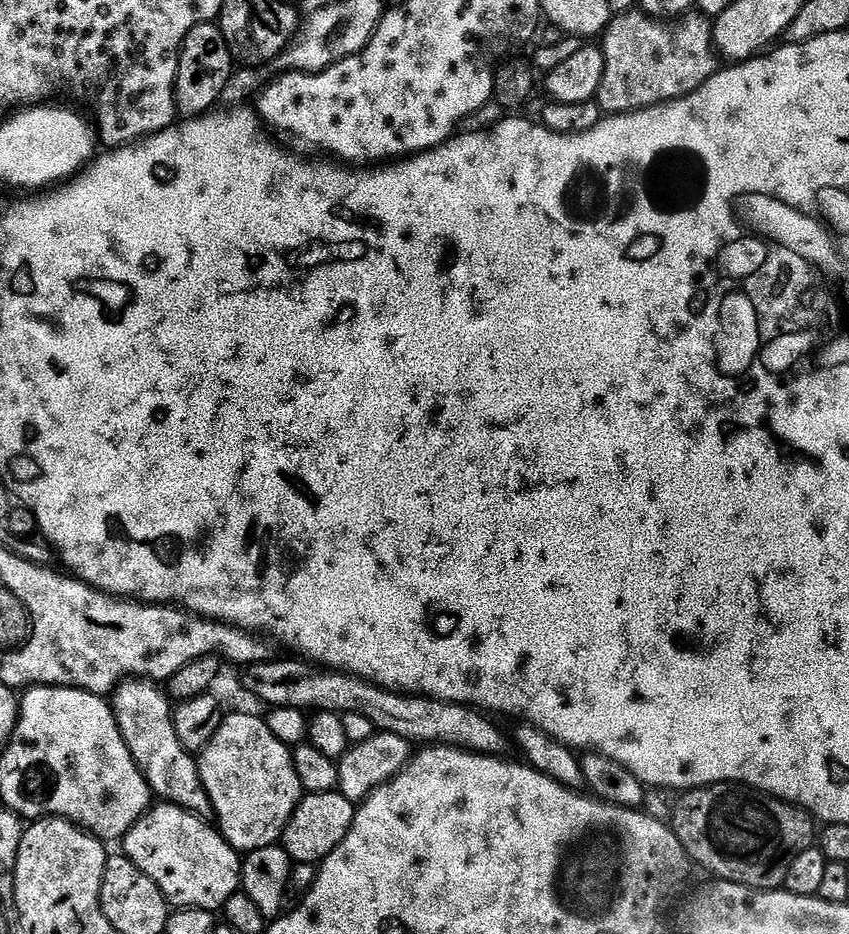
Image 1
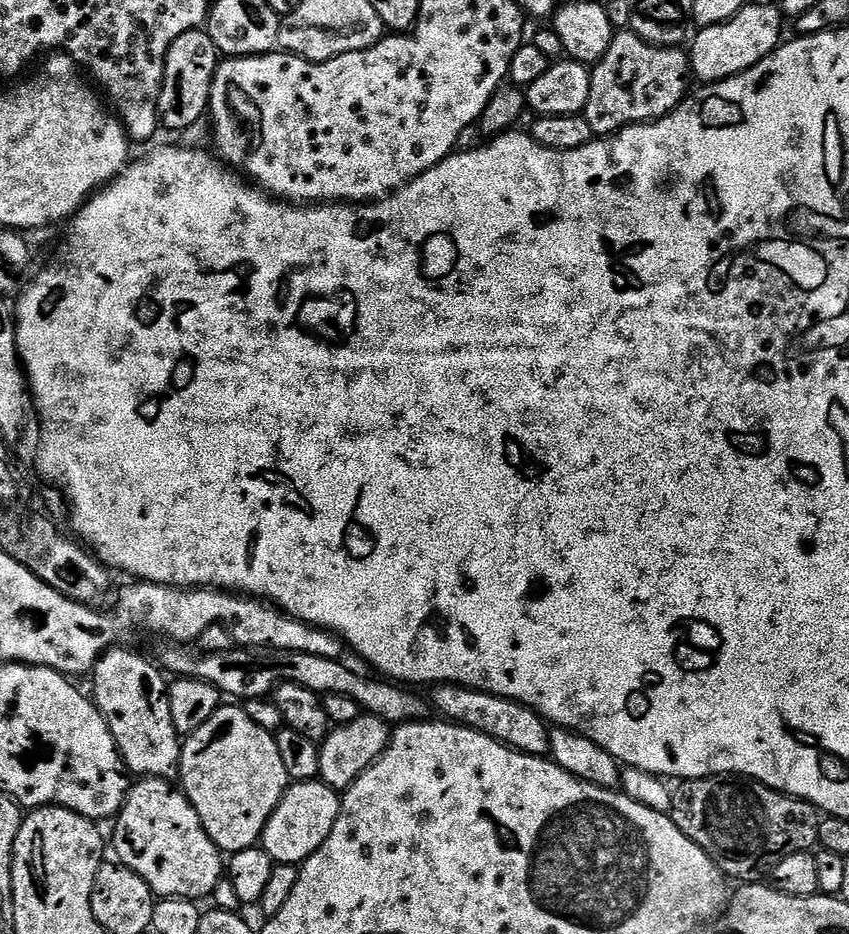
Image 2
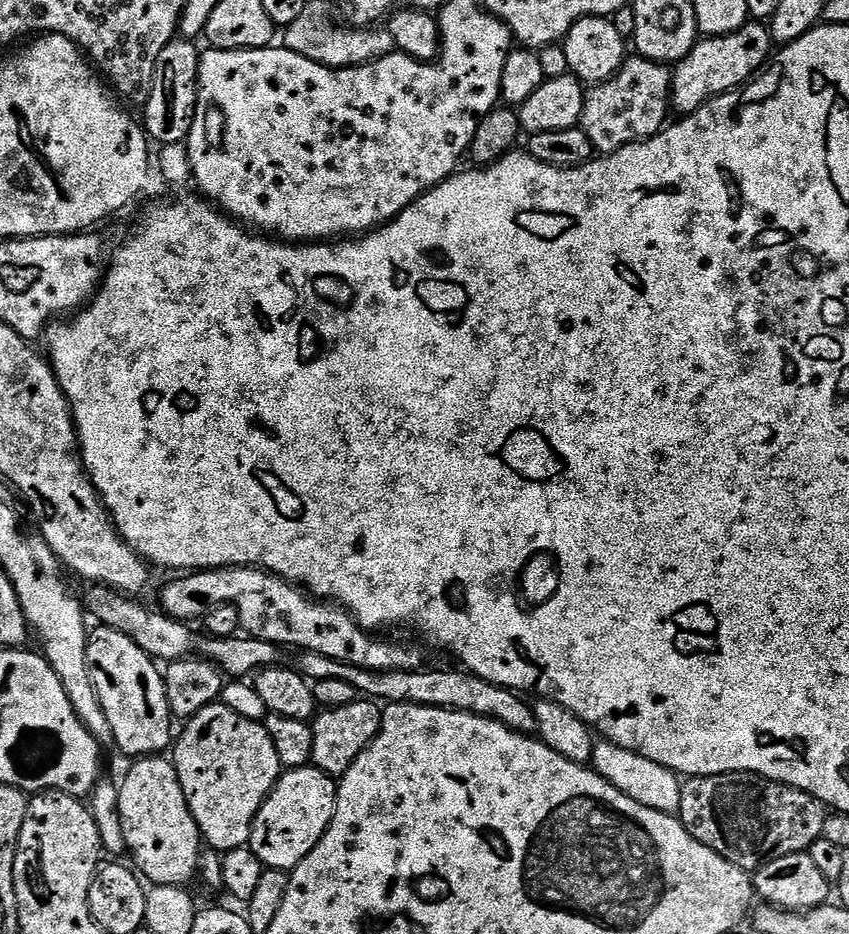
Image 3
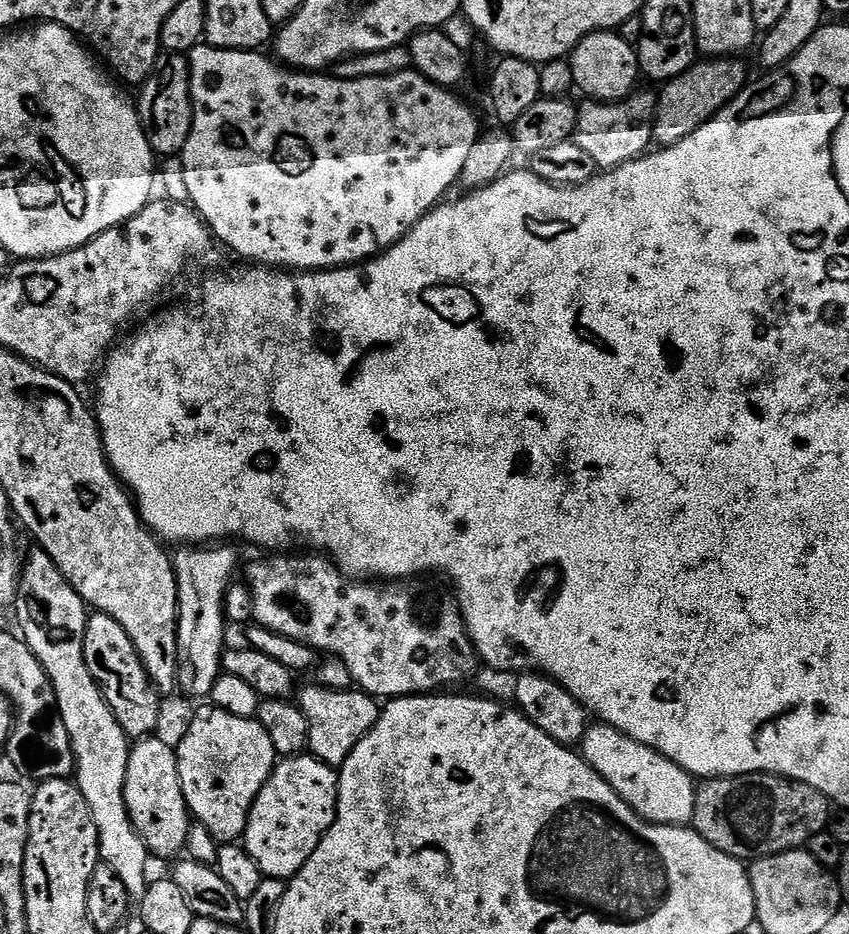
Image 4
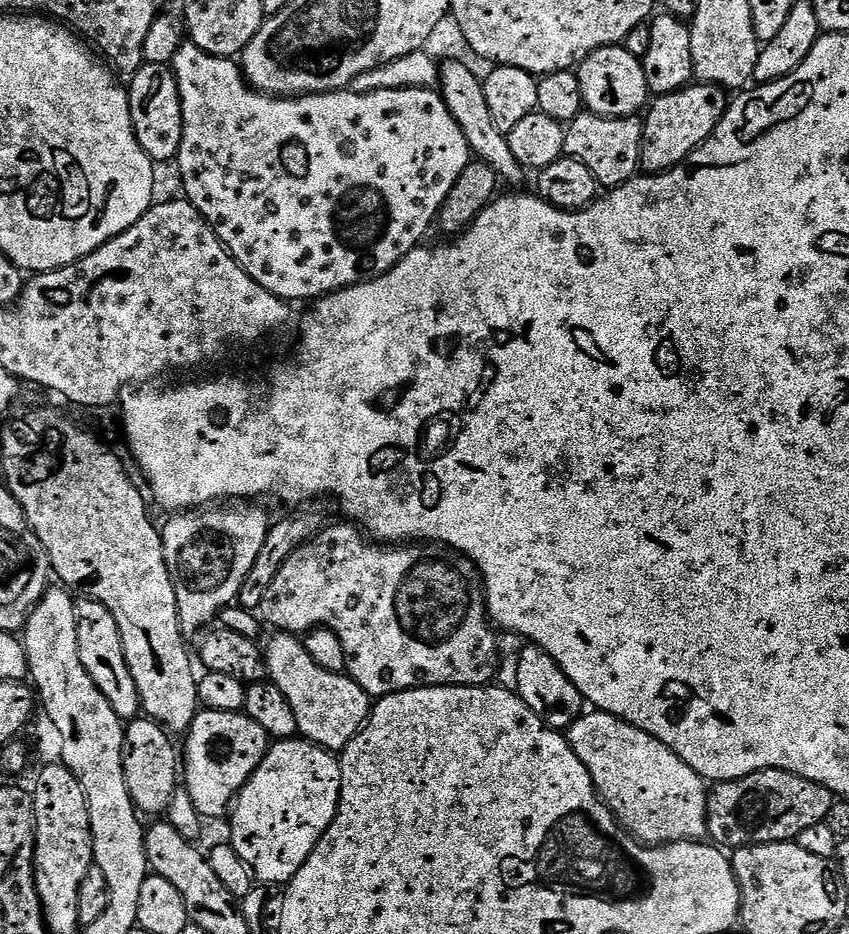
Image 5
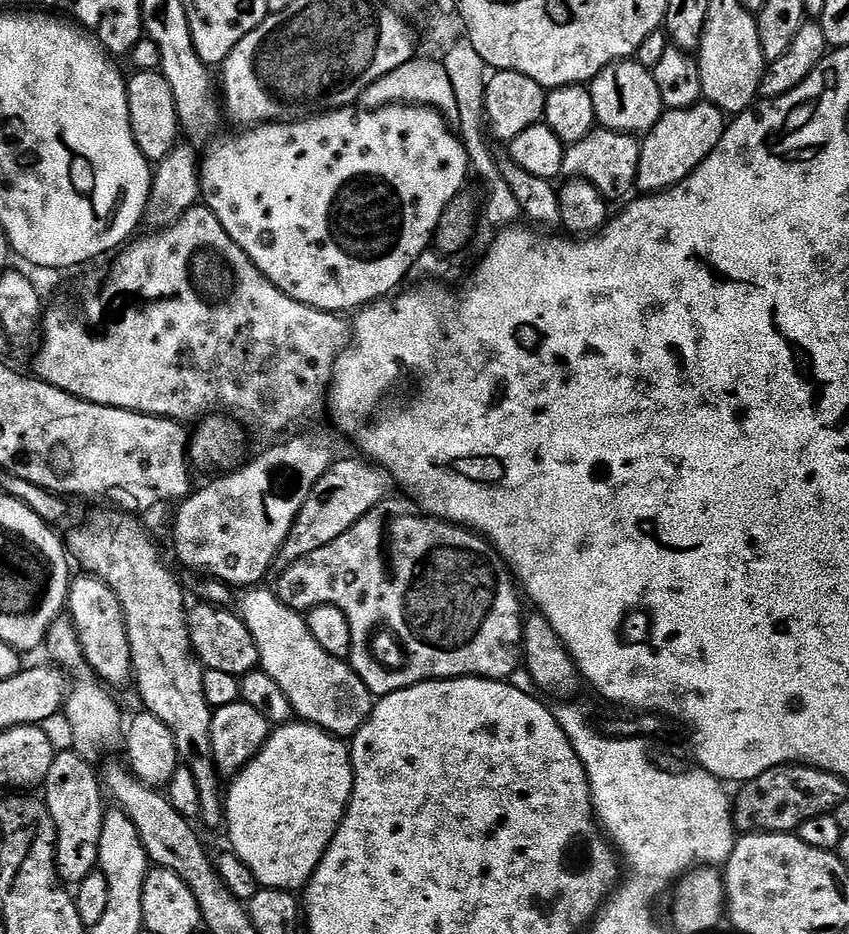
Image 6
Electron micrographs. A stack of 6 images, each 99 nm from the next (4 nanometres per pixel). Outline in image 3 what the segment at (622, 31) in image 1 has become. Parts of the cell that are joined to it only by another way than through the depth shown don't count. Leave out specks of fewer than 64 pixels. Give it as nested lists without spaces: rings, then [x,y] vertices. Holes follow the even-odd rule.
[[[632,54],[625,59],[623,66],[609,80],[601,84],[593,84],[585,91],[582,118],[578,127],[586,134],[586,138],[590,138],[592,147],[597,153],[616,152],[619,148],[636,143],[637,140],[648,140],[651,136],[657,136],[669,123],[671,99],[672,68],[667,64],[647,60],[645,56]]]

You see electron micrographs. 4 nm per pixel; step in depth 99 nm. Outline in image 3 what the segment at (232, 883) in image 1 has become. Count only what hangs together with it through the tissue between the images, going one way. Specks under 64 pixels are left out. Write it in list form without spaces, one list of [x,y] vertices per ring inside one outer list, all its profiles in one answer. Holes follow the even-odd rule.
[[[163,755],[146,756],[133,763],[136,765],[118,784],[118,810],[124,847],[127,855],[132,855],[131,863],[138,869],[139,875],[153,885],[179,888],[191,885],[191,880],[197,879],[202,837],[190,814],[186,794],[182,794],[176,765],[171,759],[164,759],[168,758]]]

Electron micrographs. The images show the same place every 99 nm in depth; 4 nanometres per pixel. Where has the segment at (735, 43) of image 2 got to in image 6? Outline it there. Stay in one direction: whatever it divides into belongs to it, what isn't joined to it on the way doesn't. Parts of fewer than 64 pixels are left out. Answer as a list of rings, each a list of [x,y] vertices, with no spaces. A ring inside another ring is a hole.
[[[701,102],[689,108],[669,108],[660,121],[643,137],[640,146],[640,157],[638,158],[635,187],[644,194],[663,192],[665,188],[672,188],[678,182],[687,180],[707,156],[718,146],[718,142],[724,136],[726,127],[725,113],[707,102]]]

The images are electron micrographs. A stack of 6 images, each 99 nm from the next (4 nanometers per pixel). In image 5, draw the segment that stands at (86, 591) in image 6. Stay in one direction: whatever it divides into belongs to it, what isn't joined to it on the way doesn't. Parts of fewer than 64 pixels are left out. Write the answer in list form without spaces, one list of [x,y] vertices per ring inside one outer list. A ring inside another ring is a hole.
[[[84,598],[77,603],[76,618],[78,620],[78,650],[82,658],[82,666],[86,666],[86,674],[102,690],[106,702],[114,706],[114,714],[120,716],[121,721],[131,722],[141,715],[140,695],[138,686],[134,682],[134,674],[130,674],[130,666],[124,657],[122,638],[118,630],[118,622],[114,622],[114,614],[106,610],[91,598]]]

